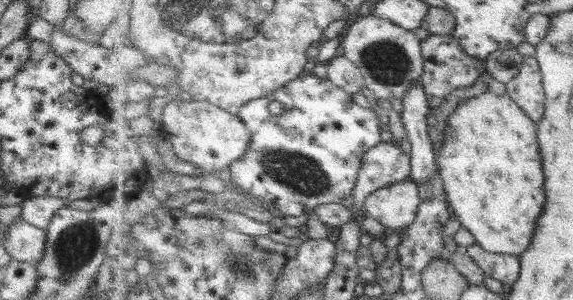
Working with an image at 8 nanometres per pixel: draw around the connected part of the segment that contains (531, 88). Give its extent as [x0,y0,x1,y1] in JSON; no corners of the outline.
[505,57,547,122]

